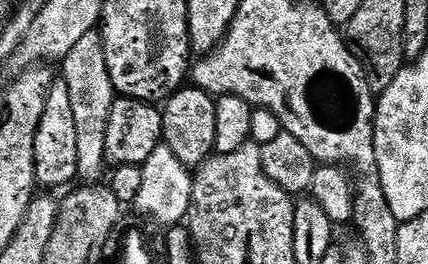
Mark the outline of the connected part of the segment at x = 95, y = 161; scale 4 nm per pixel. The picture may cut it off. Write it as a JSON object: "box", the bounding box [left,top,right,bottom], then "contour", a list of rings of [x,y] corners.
{"box":[62,30,118,181],"contour":[[[99,30],[86,33],[78,45],[62,60],[62,78],[70,89],[70,105],[74,108],[74,125],[78,129],[78,175],[84,181],[96,181],[106,168],[106,129],[110,111],[118,98],[106,65],[104,36]]]}

